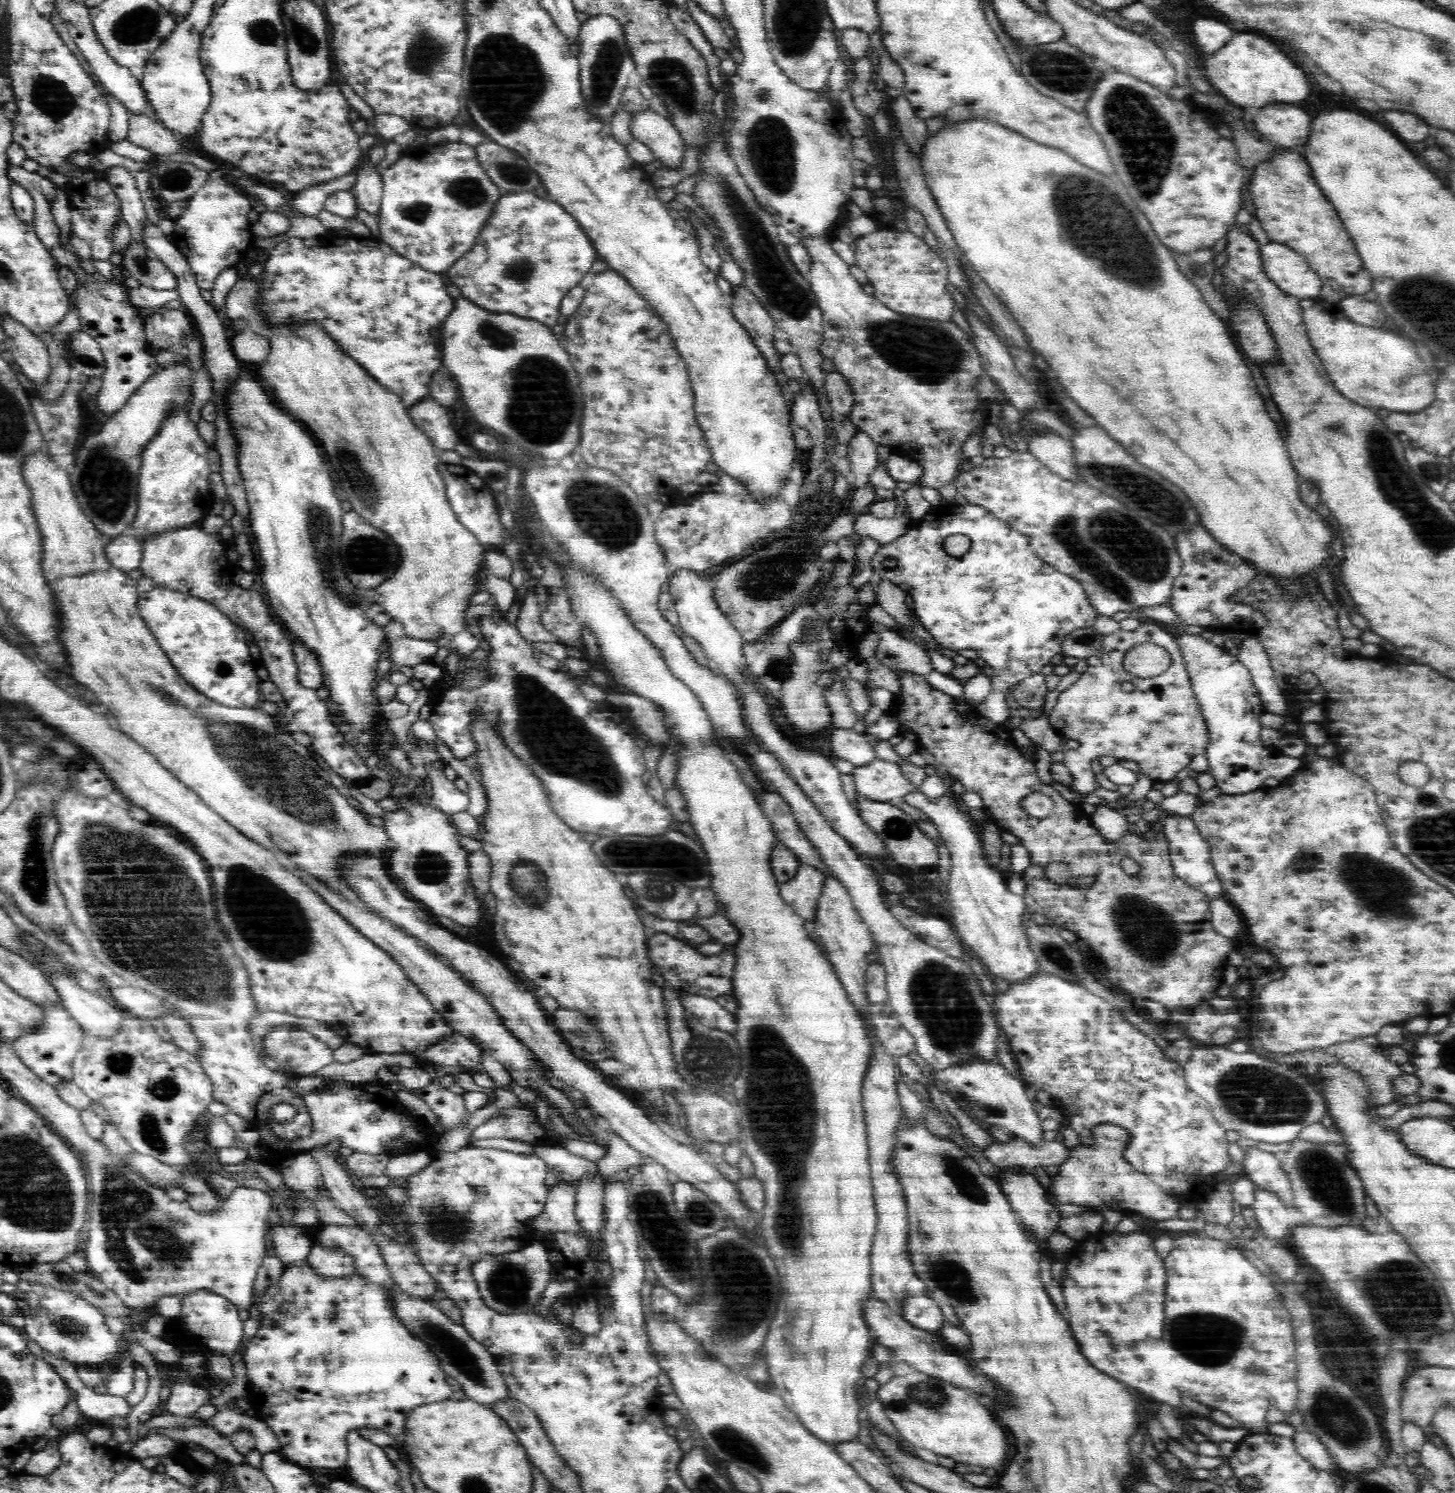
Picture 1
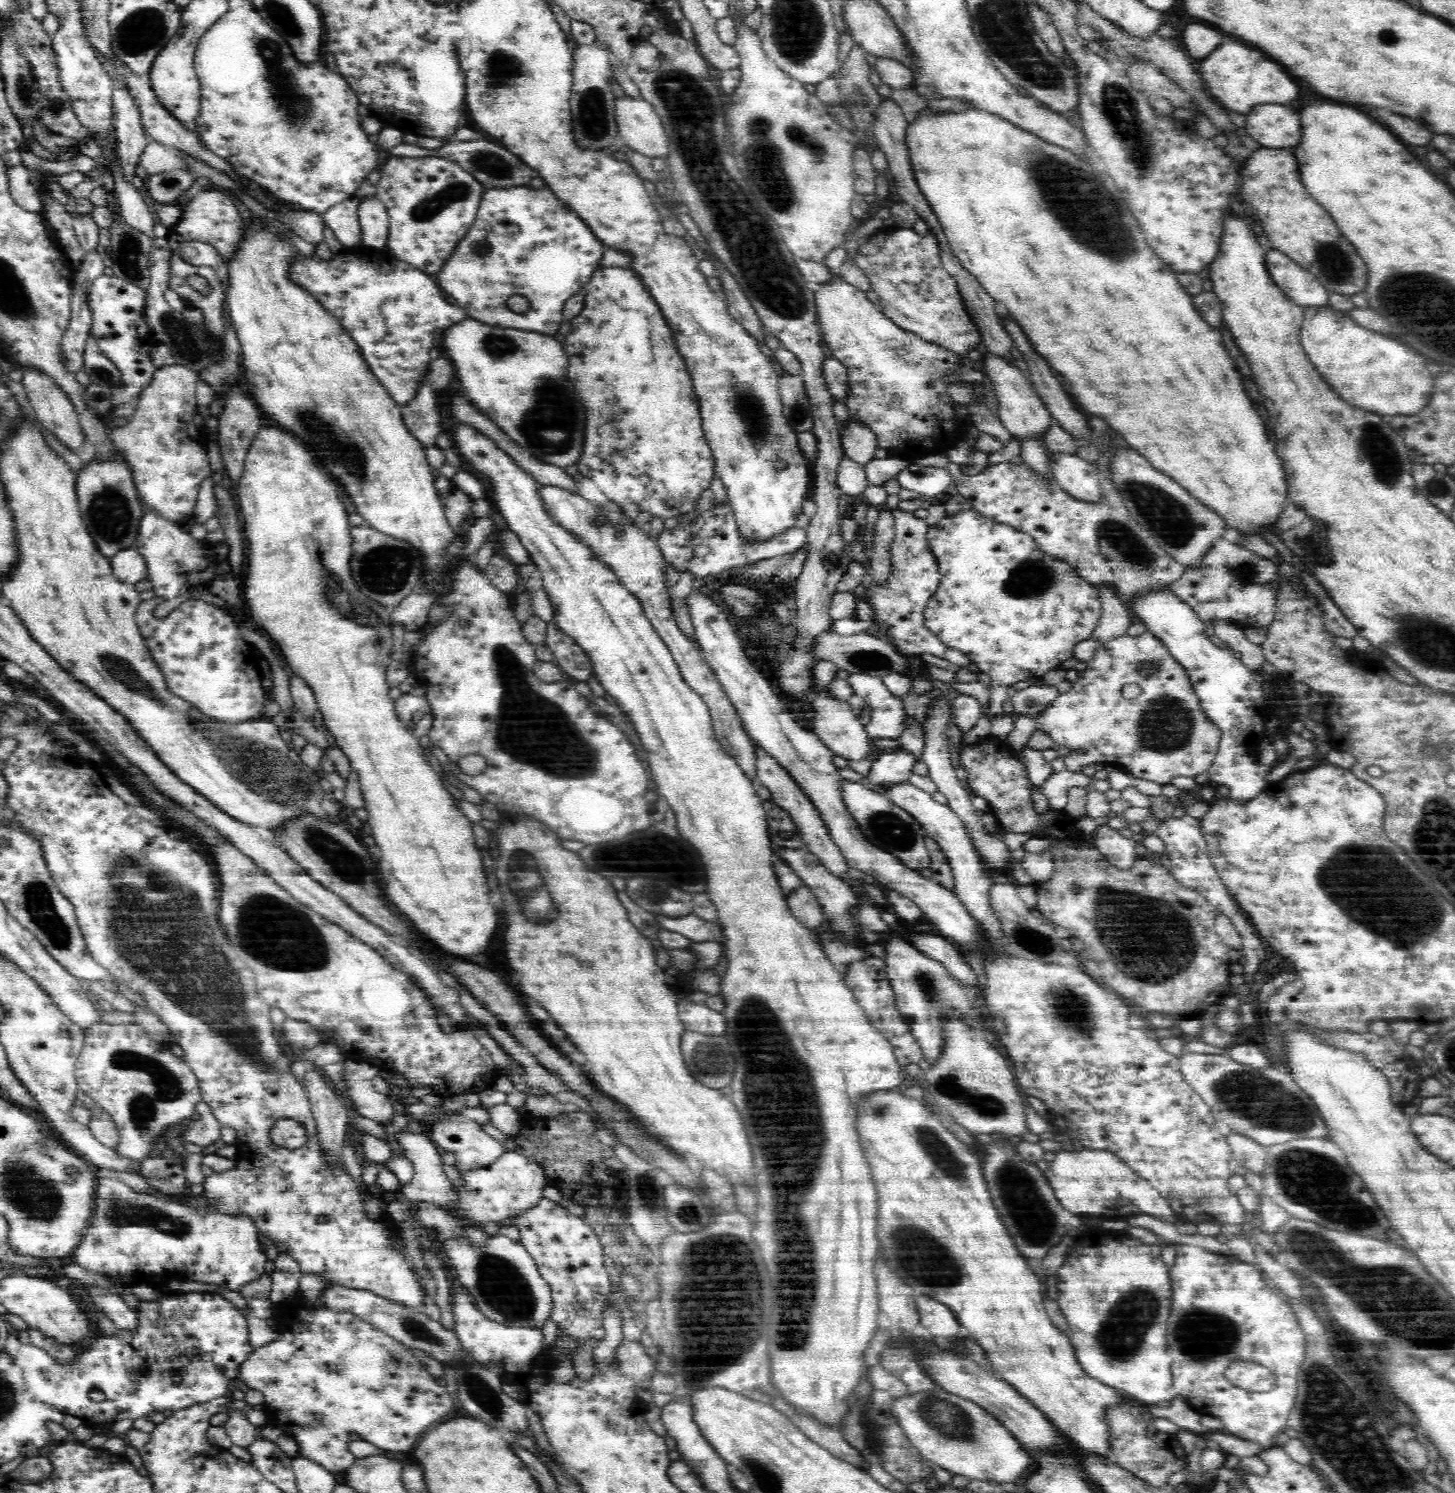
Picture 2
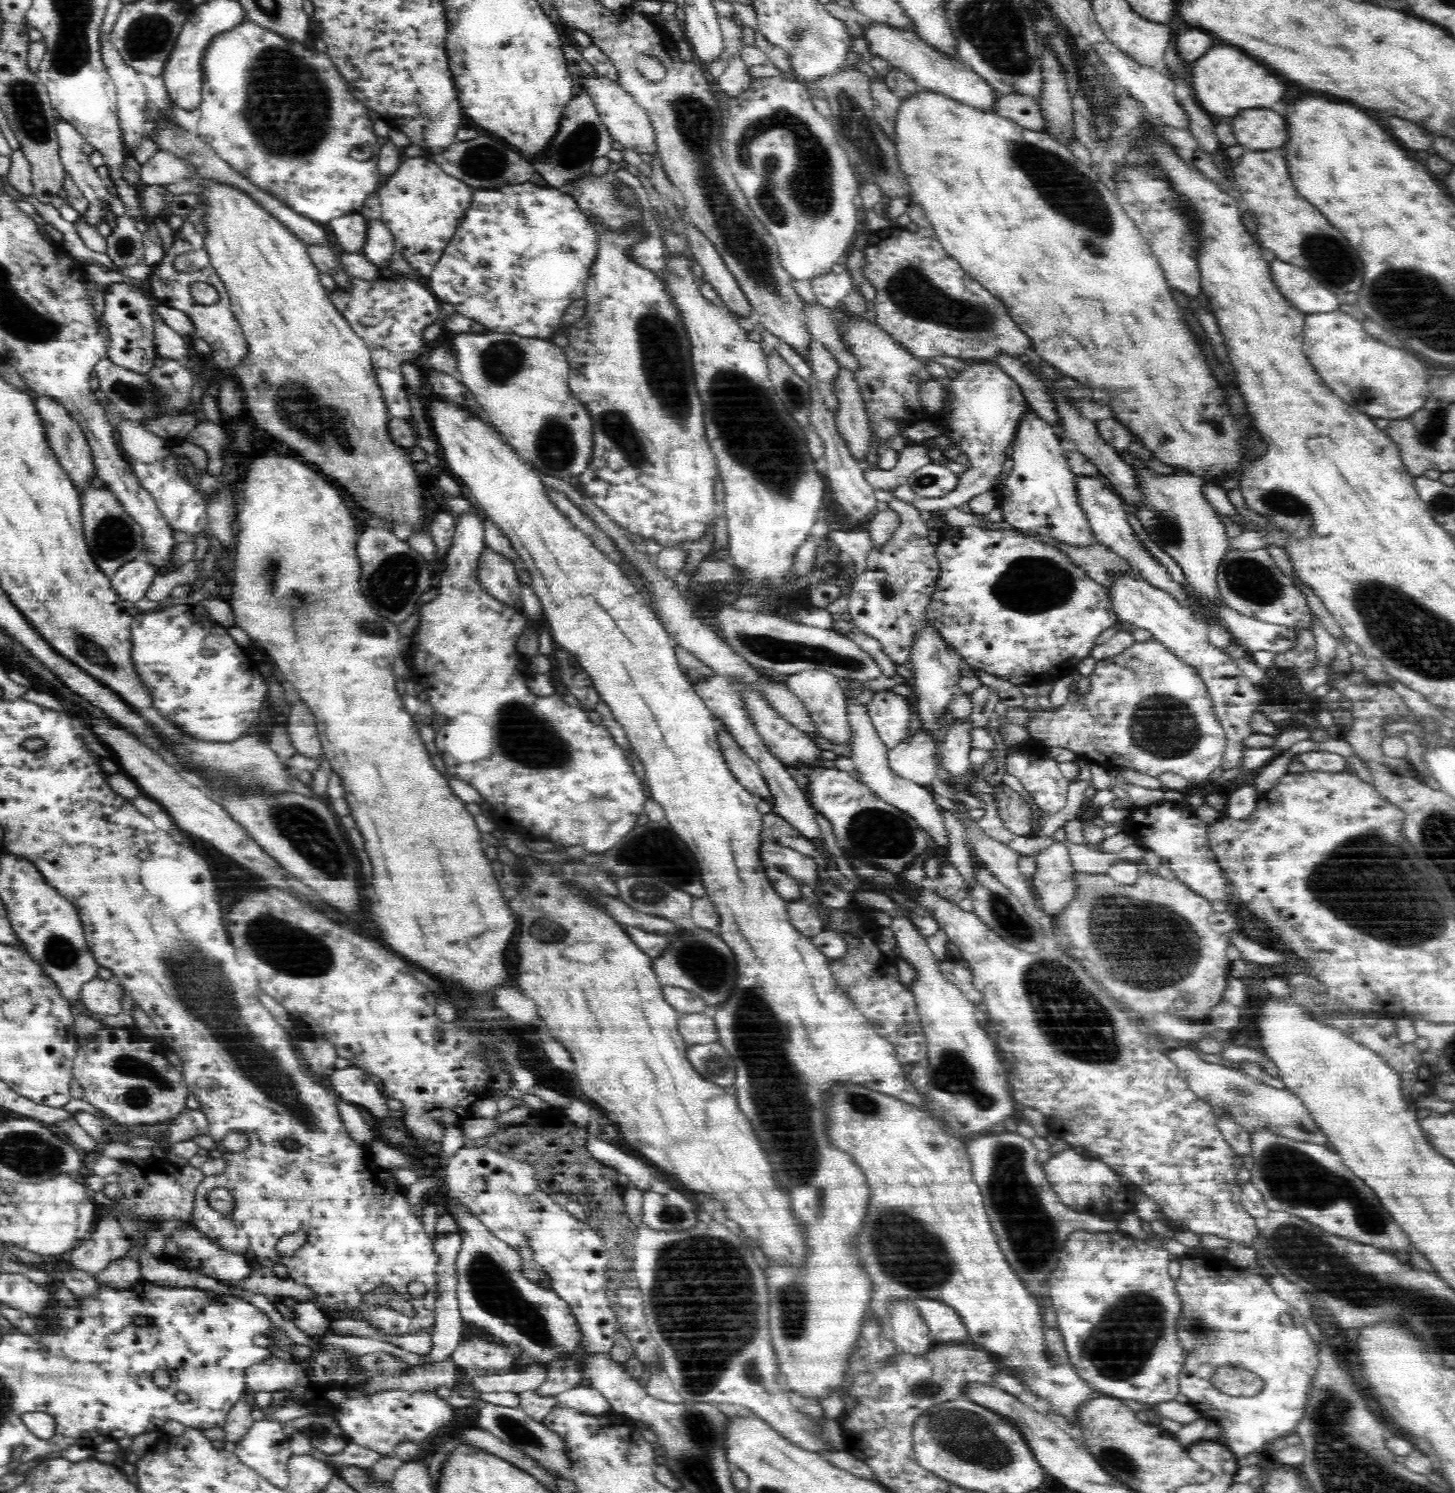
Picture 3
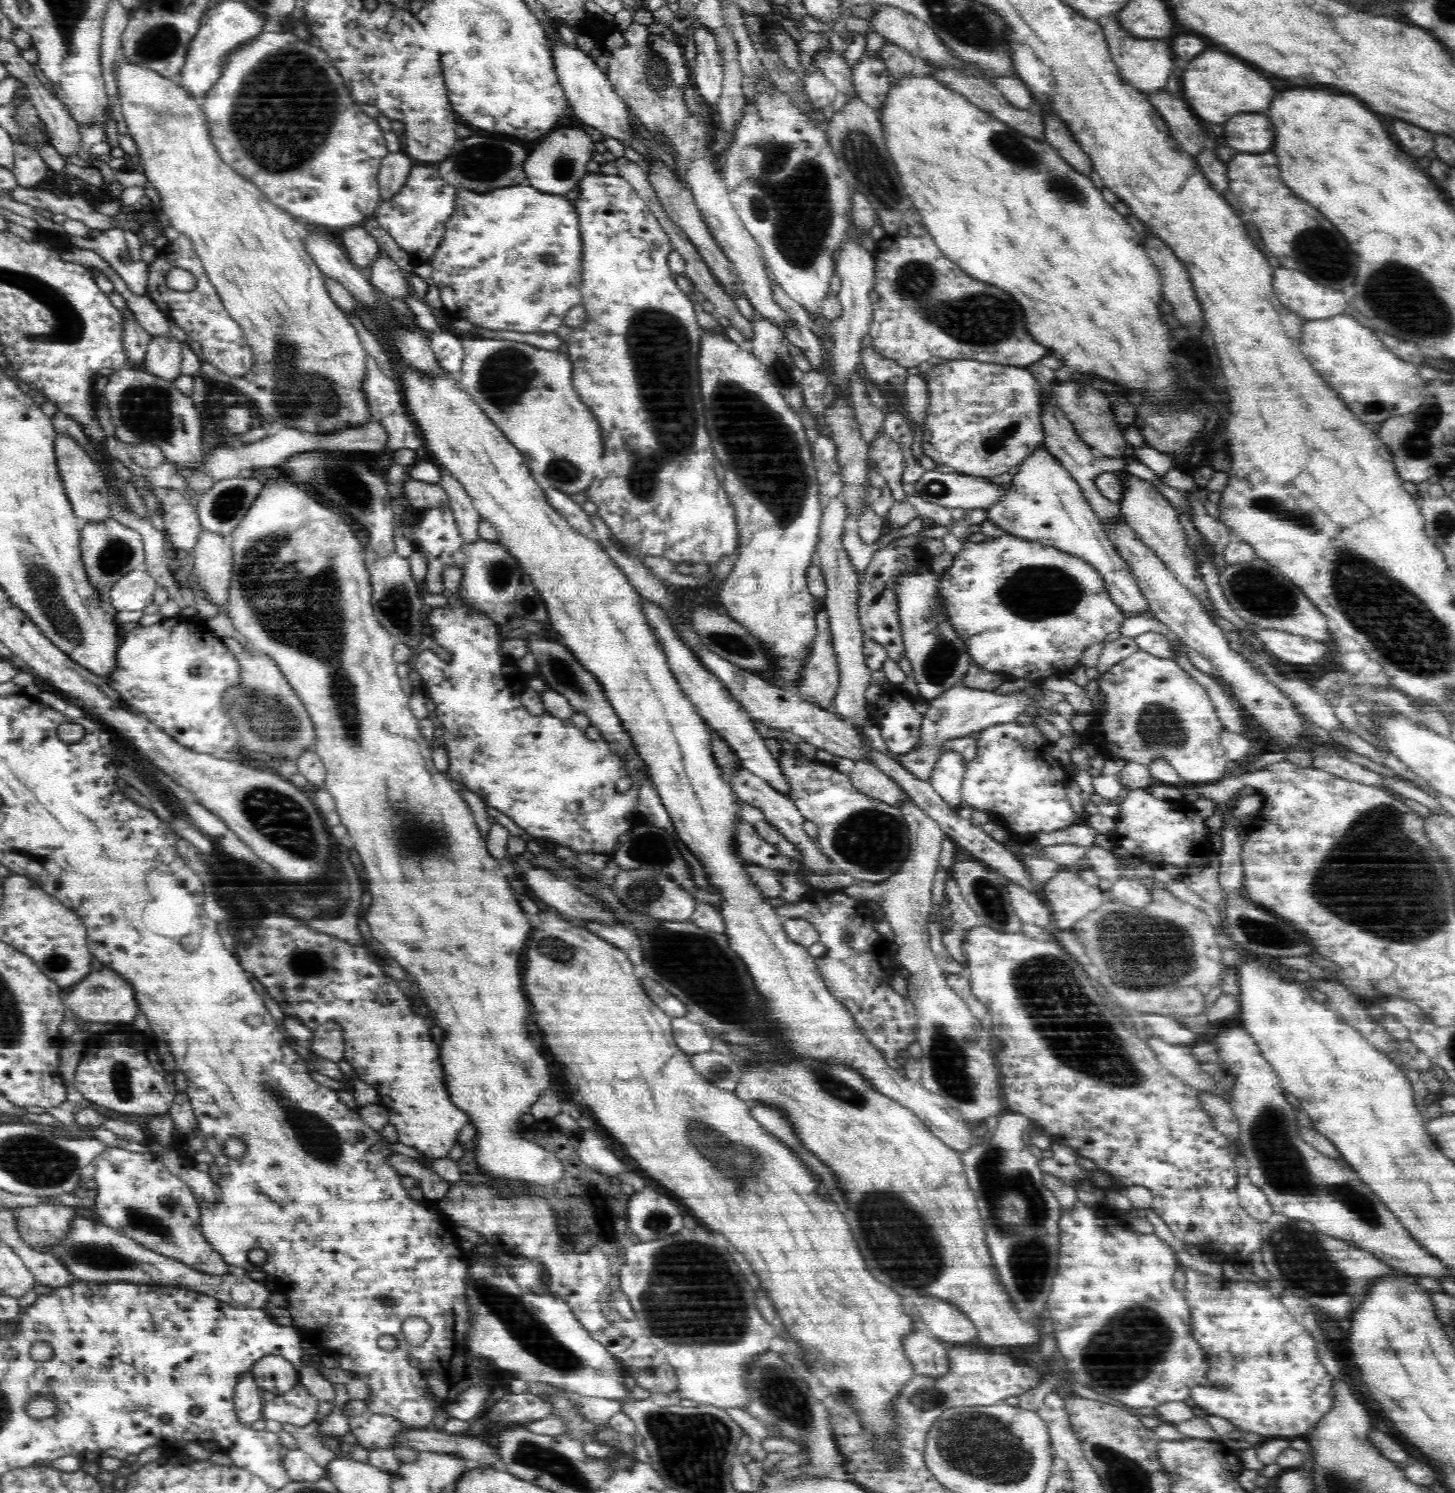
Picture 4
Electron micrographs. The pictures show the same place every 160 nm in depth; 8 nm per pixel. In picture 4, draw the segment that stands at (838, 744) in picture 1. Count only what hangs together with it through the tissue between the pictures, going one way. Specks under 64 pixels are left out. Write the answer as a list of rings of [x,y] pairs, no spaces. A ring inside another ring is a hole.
[[[819,607],[815,617],[817,633],[811,646],[812,654],[807,658],[802,670],[802,679],[795,689],[816,698],[817,704],[826,708],[835,699],[840,671],[838,671],[836,652],[832,646],[828,611],[824,607]]]

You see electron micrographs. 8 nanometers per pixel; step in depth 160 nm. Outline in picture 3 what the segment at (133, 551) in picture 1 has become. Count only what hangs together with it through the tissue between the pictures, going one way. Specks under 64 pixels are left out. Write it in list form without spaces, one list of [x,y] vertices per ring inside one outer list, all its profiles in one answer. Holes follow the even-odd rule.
[[[138,558],[122,564],[111,576],[111,587],[122,600],[138,602],[146,596],[152,580],[156,576],[156,569],[146,559]]]

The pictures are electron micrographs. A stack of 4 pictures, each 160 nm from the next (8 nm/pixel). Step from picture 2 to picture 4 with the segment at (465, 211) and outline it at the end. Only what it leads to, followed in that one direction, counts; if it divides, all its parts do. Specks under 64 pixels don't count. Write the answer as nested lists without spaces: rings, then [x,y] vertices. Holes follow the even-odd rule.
[[[415,163],[412,167],[404,186],[396,192],[396,196],[381,201],[374,216],[380,228],[384,228],[402,249],[430,264],[442,242],[446,221],[455,212],[459,189],[444,181],[439,176],[439,170],[433,170],[427,164]]]

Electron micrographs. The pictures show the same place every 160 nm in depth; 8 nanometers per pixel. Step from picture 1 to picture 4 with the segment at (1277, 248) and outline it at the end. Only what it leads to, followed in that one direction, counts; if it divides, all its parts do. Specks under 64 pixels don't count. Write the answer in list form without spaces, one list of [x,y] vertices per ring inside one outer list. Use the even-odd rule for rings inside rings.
[[[1276,268],[1274,270],[1274,292],[1278,300],[1292,312],[1303,316],[1307,320],[1324,320],[1324,318],[1332,318],[1338,314],[1342,314],[1348,306],[1346,298],[1342,292],[1326,288],[1320,284],[1318,280],[1312,279],[1303,272],[1298,272],[1291,268]]]

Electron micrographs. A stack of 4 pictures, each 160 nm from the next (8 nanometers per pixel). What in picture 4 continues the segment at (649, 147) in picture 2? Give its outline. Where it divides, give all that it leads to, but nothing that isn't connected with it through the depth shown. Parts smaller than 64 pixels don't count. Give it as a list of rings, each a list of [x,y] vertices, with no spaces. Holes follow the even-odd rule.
[[[552,40],[551,52],[554,53],[555,73],[559,77],[560,86],[564,89],[565,95],[568,97],[568,104],[571,104],[573,116],[589,126],[598,128],[602,134],[618,140],[630,140],[630,107],[626,108],[626,103],[622,97],[612,88],[610,81],[606,78],[607,73],[599,69],[599,66],[589,57],[587,53],[581,51],[578,47],[569,46],[564,41],[557,42]]]

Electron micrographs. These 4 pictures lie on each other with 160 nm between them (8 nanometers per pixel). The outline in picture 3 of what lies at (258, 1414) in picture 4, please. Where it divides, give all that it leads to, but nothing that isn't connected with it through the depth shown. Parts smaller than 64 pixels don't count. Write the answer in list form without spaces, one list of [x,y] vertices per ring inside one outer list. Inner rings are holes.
[[[246,1391],[243,1396],[230,1408],[226,1414],[226,1421],[223,1427],[225,1440],[238,1442],[251,1430],[255,1422],[252,1417],[252,1410],[255,1408],[252,1394]]]

